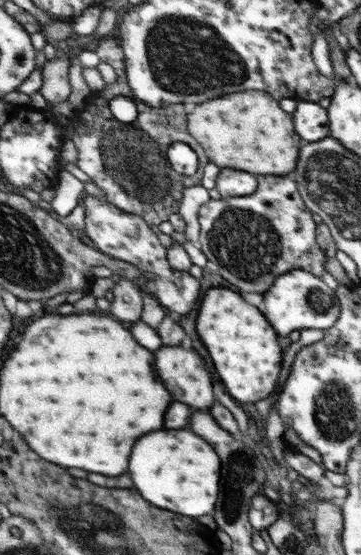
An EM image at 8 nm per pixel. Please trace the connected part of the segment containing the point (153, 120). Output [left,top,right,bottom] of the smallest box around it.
[68,73,206,225]

